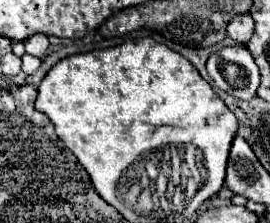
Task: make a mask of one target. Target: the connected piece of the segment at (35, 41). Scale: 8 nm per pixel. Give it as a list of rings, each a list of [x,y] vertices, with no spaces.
[[[34,33],[34,35],[30,35],[30,37],[24,39],[24,45],[26,45],[26,53],[30,53],[34,57],[44,57],[50,43],[48,43],[48,35]]]

